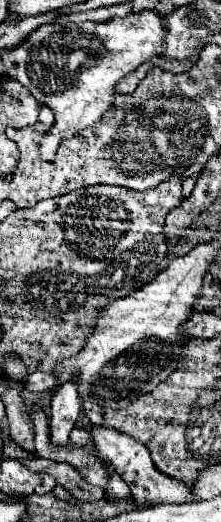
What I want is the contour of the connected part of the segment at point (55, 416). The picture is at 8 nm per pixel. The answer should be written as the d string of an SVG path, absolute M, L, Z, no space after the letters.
M78 379L58 385L50 405L50 435L56 445L68 445L68 435L80 417L80 409L82 397L78 393Z

